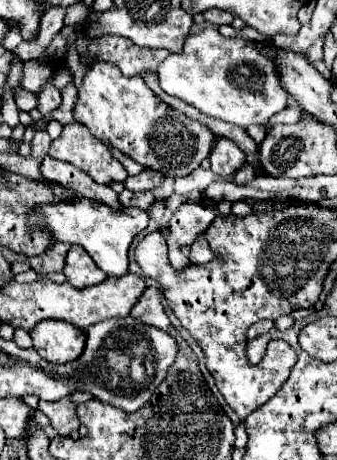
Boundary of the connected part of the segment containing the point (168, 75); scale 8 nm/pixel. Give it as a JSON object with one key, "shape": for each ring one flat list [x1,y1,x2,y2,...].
{"shape":[[215,27,191,33,181,53,171,53,159,67,159,85,187,105,209,117,217,117,239,127,267,125,267,119,287,107,287,91,279,87,275,63,263,59,257,43,245,39,225,39]]}

